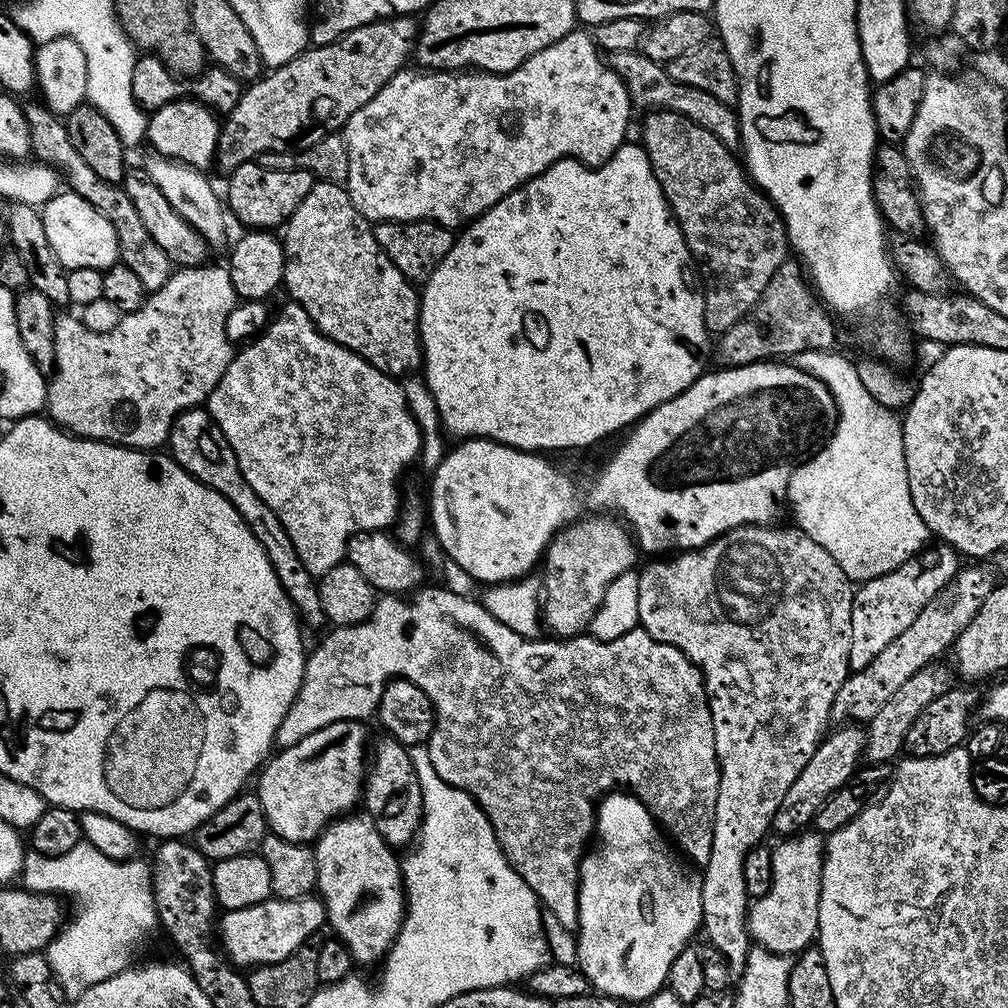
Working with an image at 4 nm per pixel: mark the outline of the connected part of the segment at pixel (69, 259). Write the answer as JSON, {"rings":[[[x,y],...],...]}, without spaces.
{"rings":[[[71,190],[57,191],[39,209],[42,226],[46,226],[46,239],[49,240],[58,262],[66,269],[99,268],[101,270],[114,266],[120,258],[118,234],[110,226],[110,218],[98,214],[86,198],[74,194]]]}

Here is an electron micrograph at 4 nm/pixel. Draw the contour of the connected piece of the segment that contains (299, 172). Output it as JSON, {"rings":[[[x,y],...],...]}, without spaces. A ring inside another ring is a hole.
{"rings":[[[256,160],[246,162],[238,166],[227,177],[228,180],[228,200],[226,196],[226,208],[241,220],[248,224],[252,230],[272,230],[274,226],[283,225],[298,210],[298,202],[310,194],[314,178],[305,168],[283,168],[282,170],[266,170]]]}

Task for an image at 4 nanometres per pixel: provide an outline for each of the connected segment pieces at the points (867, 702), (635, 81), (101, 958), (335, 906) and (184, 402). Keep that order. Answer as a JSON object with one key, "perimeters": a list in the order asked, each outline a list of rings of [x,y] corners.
{"perimeters":[[[[965,567],[940,595],[923,608],[911,626],[890,642],[882,653],[875,656],[866,667],[855,669],[842,682],[834,694],[832,720],[836,722],[867,723],[876,716],[884,704],[898,692],[902,684],[923,667],[931,665],[940,654],[955,645],[962,630],[973,620],[996,585],[996,578],[984,568]]],[[[640,50],[613,52],[610,56],[610,64],[622,78],[628,97],[632,99],[637,109],[677,112],[690,118],[690,122],[710,130],[714,138],[722,142],[722,146],[733,150],[741,147],[740,121],[737,113],[729,105],[718,102],[714,94],[706,94],[706,90],[698,90],[698,86],[686,86],[682,82],[674,82],[665,65],[646,58]]],[[[87,842],[76,844],[74,850],[66,850],[66,854],[61,856],[43,856],[34,851],[25,855],[22,884],[27,891],[59,894],[61,897],[73,896],[80,903],[81,912],[61,927],[46,949],[48,964],[65,996],[81,996],[90,990],[90,986],[106,982],[106,978],[125,971],[131,965],[128,963],[132,960],[132,947],[139,940],[146,939],[148,931],[152,927],[155,929],[158,924],[156,903],[152,897],[152,873],[153,869],[149,865],[147,868],[140,858],[112,860]]],[[[345,814],[332,821],[320,833],[314,844],[316,853],[316,888],[319,899],[324,902],[326,924],[350,950],[353,961],[360,964],[379,965],[388,954],[404,924],[406,897],[402,879],[402,864],[397,853],[378,834],[376,824],[367,814]]],[[[224,266],[222,268],[208,267],[176,268],[172,273],[172,277],[166,282],[166,286],[162,286],[162,290],[151,293],[148,299],[144,301],[139,312],[121,315],[118,326],[114,326],[114,330],[110,330],[106,334],[94,334],[94,330],[86,330],[86,326],[80,320],[79,315],[62,316],[60,314],[55,317],[53,342],[56,362],[55,369],[47,381],[48,401],[46,407],[47,415],[53,424],[63,428],[65,432],[85,440],[102,440],[106,444],[118,444],[122,448],[156,450],[167,445],[172,424],[180,417],[180,413],[187,411],[188,408],[201,407],[207,401],[208,396],[214,390],[214,386],[218,386],[222,374],[226,374],[234,355],[228,315],[231,314],[232,307],[238,304],[238,297],[234,286],[231,284],[229,269]]]]}

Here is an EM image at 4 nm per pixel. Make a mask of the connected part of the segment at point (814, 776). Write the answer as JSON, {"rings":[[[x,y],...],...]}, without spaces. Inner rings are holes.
{"rings":[[[838,726],[834,732],[829,731],[814,750],[810,762],[802,766],[802,774],[794,778],[794,786],[786,790],[786,798],[782,798],[782,806],[772,819],[771,831],[781,832],[784,838],[792,838],[805,831],[817,819],[820,809],[828,799],[840,789],[843,789],[856,763],[861,763],[864,750],[865,729],[860,726]]]}

